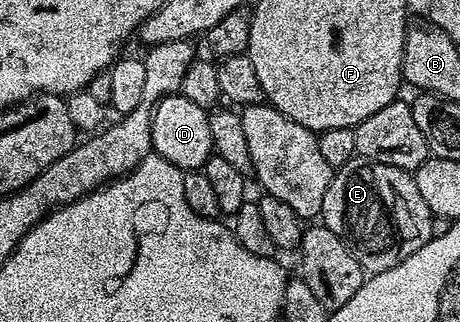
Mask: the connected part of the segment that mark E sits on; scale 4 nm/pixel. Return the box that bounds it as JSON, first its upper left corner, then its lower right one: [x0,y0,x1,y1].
[320,158,433,274]

